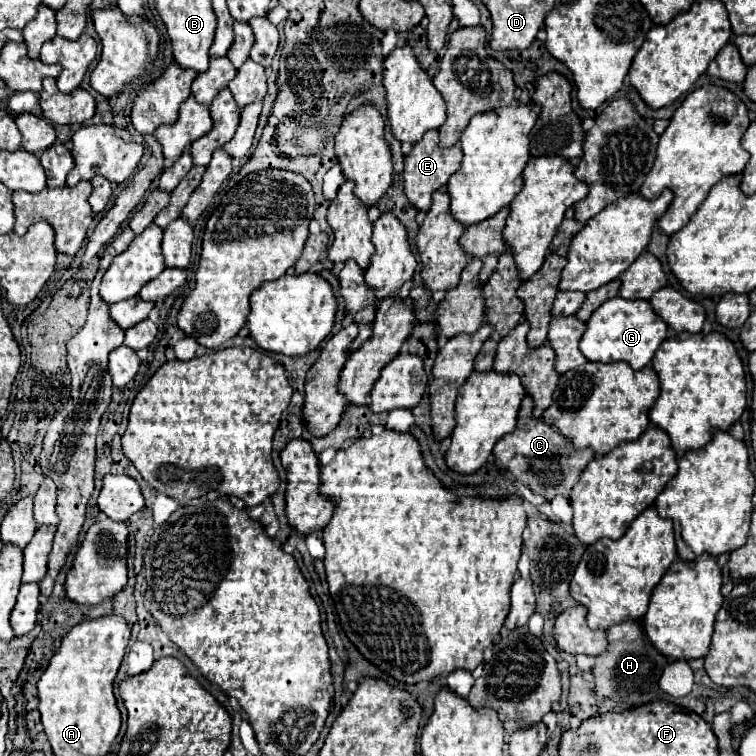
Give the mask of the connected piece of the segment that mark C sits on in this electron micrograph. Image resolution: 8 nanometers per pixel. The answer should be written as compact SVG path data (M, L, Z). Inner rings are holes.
M527 394L523 398L517 428L503 436L493 450L495 462L509 468L509 472L517 478L517 482L529 486L533 492L541 494L545 500L553 500L555 496L569 496L573 484L579 480L583 468L591 462L595 452L591 448L577 450L571 440L559 434L551 424L543 418L533 416L533 398Z

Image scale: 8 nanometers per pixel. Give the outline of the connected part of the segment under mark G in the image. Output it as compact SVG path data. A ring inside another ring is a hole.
M615 296L601 304L587 320L587 332L581 338L581 352L591 362L617 362L623 360L631 368L641 370L651 364L655 350L669 336L669 326L657 316L647 300L623 300Z

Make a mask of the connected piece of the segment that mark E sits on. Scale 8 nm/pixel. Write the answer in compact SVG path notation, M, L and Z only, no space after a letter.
M429 130L425 136L413 146L413 150L405 158L405 170L403 170L403 182L405 182L405 196L411 200L411 204L417 210L429 210L431 206L431 194L447 184L447 180L453 176L455 170L459 170L463 150L459 144L451 148L439 146L439 130Z

